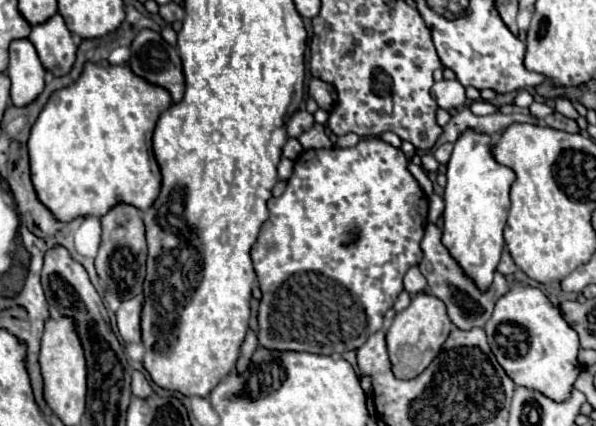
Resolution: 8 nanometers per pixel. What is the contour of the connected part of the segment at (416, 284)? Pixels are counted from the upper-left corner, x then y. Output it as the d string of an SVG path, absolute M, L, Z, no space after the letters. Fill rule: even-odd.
M414 266L414 268L410 268L408 272L406 272L406 276L404 276L404 290L406 292L410 292L410 294L418 294L418 292L422 292L426 288L426 278L422 276L422 272Z

